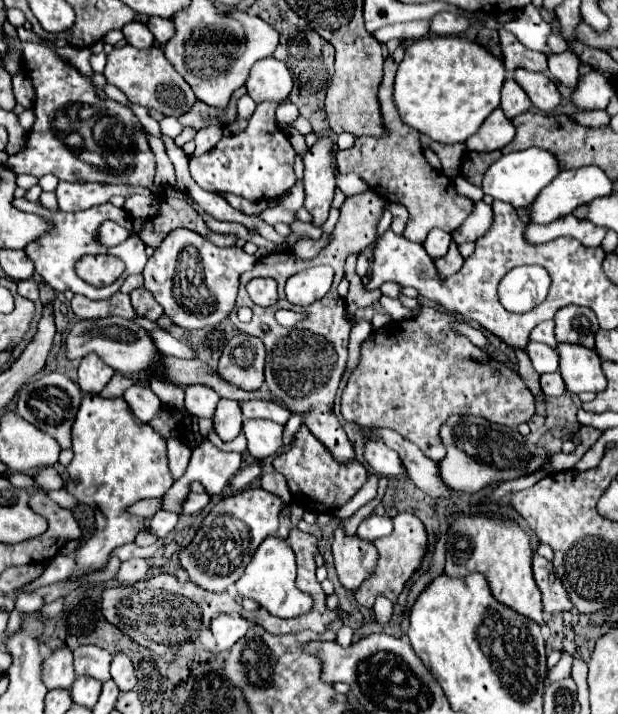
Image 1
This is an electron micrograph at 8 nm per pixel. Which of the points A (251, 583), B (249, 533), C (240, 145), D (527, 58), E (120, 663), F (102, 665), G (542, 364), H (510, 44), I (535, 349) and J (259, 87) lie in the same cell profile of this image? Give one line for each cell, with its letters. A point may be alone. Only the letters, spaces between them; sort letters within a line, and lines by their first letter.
A
B
C
D H
E
F
G I
J

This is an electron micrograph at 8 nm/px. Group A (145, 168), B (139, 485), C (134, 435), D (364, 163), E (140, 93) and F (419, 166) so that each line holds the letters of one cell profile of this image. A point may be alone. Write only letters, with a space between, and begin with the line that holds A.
A
B C
D F
E

